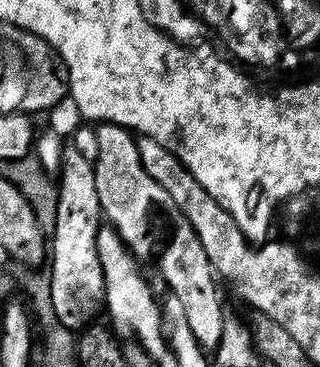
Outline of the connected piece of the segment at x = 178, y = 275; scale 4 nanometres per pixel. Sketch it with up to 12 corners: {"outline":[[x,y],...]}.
{"outline":[[180,221],[159,268],[193,337],[214,351],[225,312],[215,272]]}

